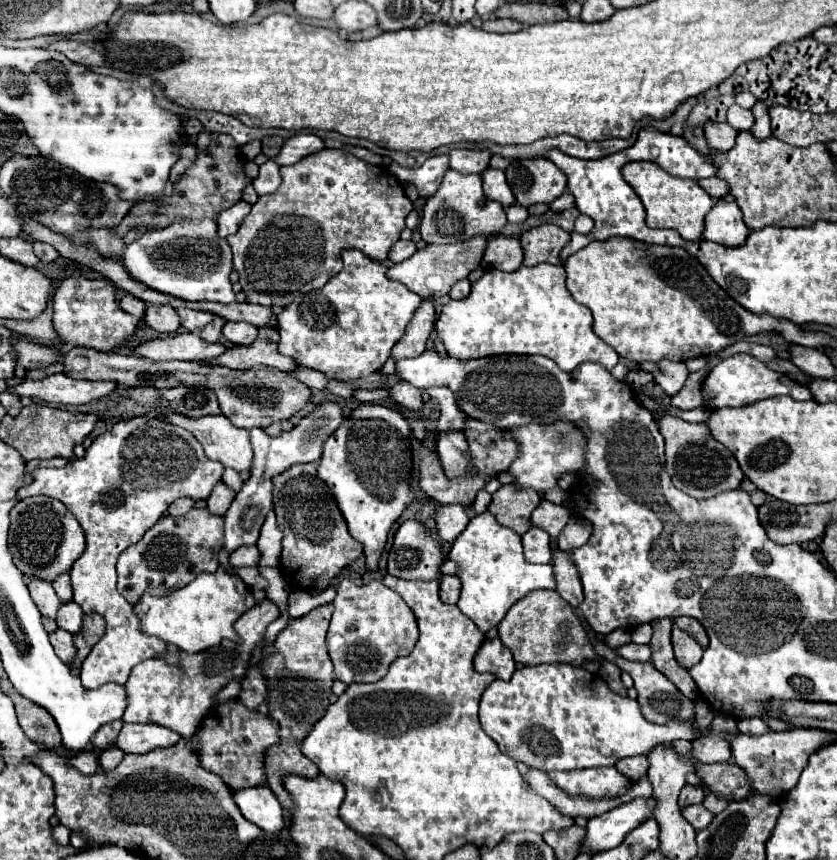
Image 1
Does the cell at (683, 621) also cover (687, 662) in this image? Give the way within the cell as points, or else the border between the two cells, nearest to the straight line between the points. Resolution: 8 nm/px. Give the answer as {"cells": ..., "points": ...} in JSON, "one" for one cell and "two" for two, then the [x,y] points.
{"cells":"two","points":[[673,625],[690,634],[703,649]]}

